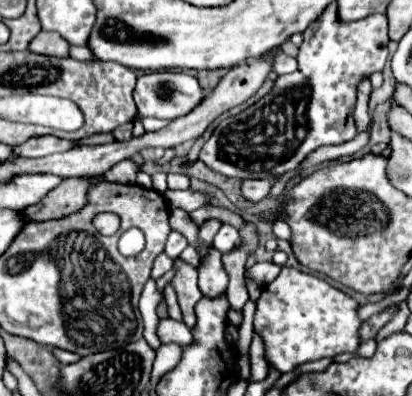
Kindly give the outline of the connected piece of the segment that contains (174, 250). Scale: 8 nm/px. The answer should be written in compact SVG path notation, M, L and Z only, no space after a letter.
M172 230L167 238L164 252L172 259L177 258L188 246L188 242L179 232Z

